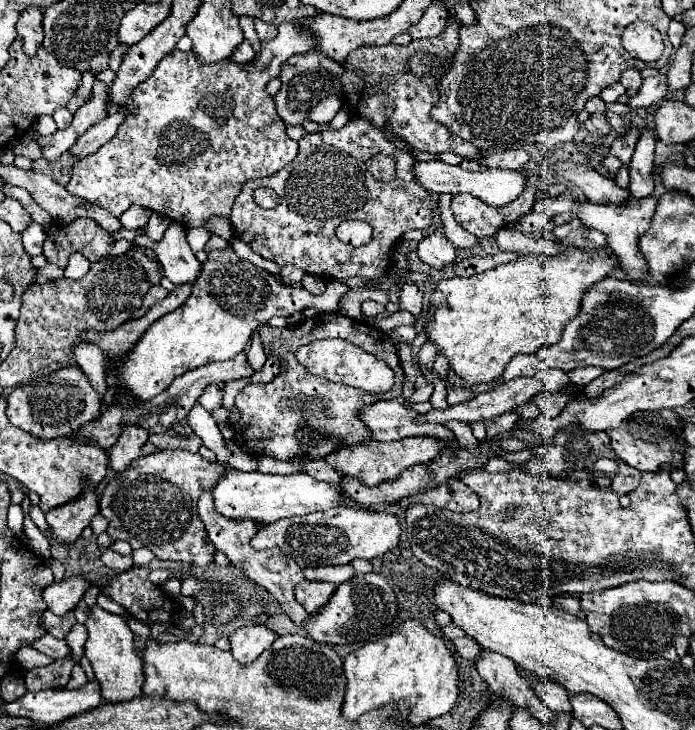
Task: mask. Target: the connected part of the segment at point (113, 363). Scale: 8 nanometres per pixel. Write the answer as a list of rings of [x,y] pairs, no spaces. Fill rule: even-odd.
[[[229,246],[225,252],[209,252],[199,278],[193,282],[191,296],[177,310],[153,322],[123,358],[105,360],[107,392],[101,398],[101,410],[117,404],[119,390],[129,392],[137,402],[151,400],[169,388],[177,376],[197,366],[237,356],[251,340],[255,328],[273,316],[289,316],[307,306],[315,306],[321,312],[337,312],[339,298],[349,290],[347,284],[329,280],[325,294],[313,296],[305,288],[285,286],[269,272],[265,274],[261,268],[239,260],[235,252],[229,252]]]

